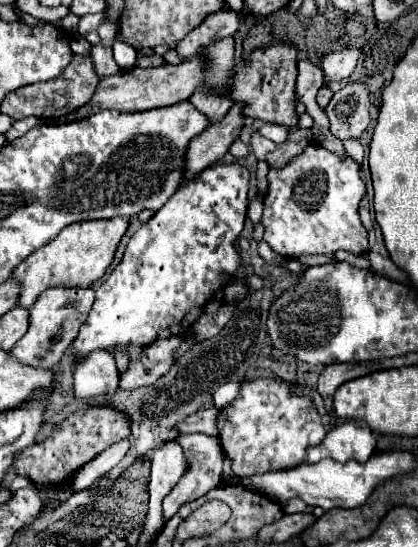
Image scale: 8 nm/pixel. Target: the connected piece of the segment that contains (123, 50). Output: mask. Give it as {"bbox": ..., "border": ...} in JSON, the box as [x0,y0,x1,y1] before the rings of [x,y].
{"bbox":[112,37,136,69],"border":[[[116,37],[112,49],[114,49],[114,59],[120,65],[120,69],[132,69],[136,65],[136,49],[132,49],[132,45]]]}

